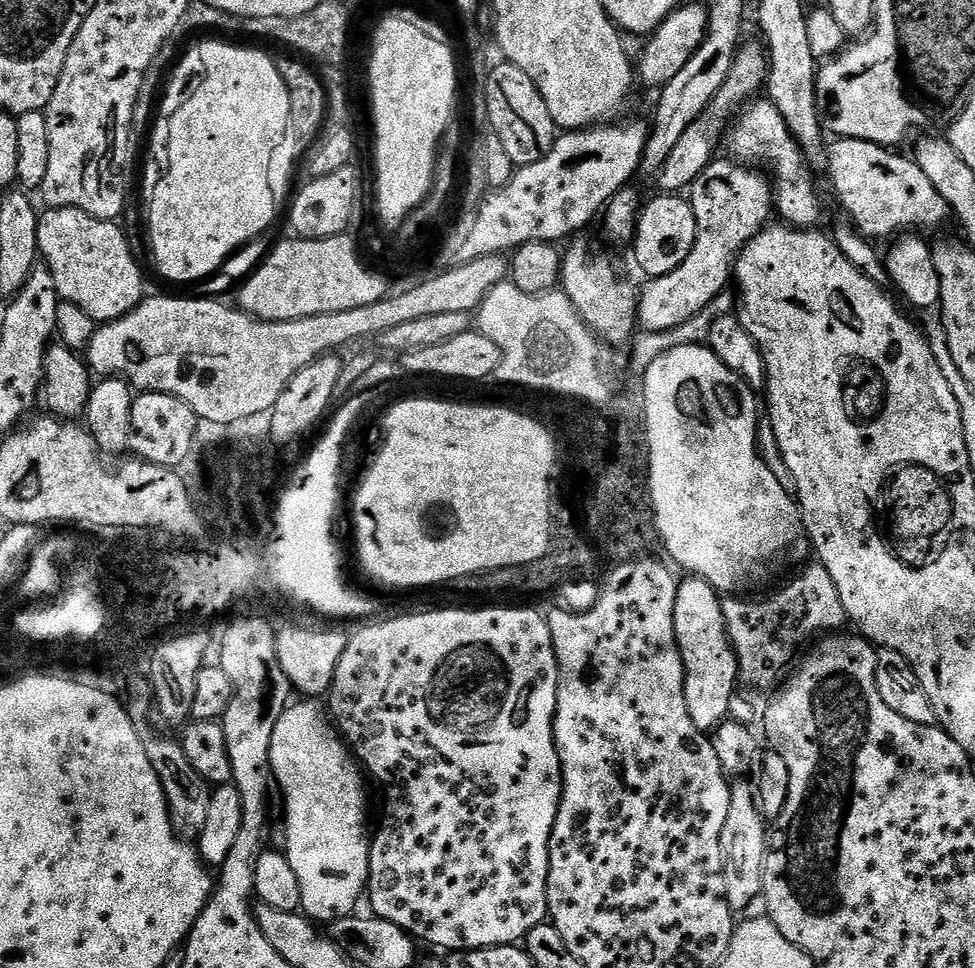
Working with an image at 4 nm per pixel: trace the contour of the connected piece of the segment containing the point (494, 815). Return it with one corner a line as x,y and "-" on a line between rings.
444,608
441,612
420,612
417,616
396,616
393,620
384,620
381,624
365,623
361,632
351,633
346,650
336,667
332,679
332,686
327,693
327,707
330,709
331,719
341,737
346,741
351,753
366,769
367,775
372,776
384,787
384,792
390,799
396,800
392,804
392,813
388,816
388,832
384,828
375,829
371,837
371,858
369,873
368,899
372,904
371,911
386,921
394,922
399,928
419,941
430,942
448,952
468,951
470,949
489,948
492,945
519,945
527,937
534,926
538,926
548,916
548,851
550,850
550,834
554,830
554,822
558,818
560,799
564,793
564,775
560,773
560,759
554,742
554,718
556,717
556,699
558,698
558,662
552,645
552,635
547,619
539,616
532,608
480,608
477,612
467,612
464,608

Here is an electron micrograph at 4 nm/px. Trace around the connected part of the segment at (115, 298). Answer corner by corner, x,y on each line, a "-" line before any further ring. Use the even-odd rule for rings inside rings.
48,208
38,222
39,259
54,274
61,301
82,306
97,322
122,318
145,299
144,276
119,223
99,220
77,208

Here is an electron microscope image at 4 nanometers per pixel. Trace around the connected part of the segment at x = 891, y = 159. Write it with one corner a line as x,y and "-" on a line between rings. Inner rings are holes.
840,138
835,143
827,153
828,176
841,206
849,212
845,213
863,236
881,242
887,236
895,237
909,230
936,228
944,219
949,219
948,204
942,194
930,186
930,178
922,174
915,159
908,157
907,160
899,156
899,151
869,140

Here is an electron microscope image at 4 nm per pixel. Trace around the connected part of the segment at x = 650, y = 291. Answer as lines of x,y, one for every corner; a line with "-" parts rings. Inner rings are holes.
720,159
707,164
690,189
696,237
686,262
670,270
670,274
645,279
644,289
639,289
636,318
644,332
674,330
674,326
690,322
694,314
708,308
729,287
741,250
769,223
768,215
773,215
773,181
755,167

